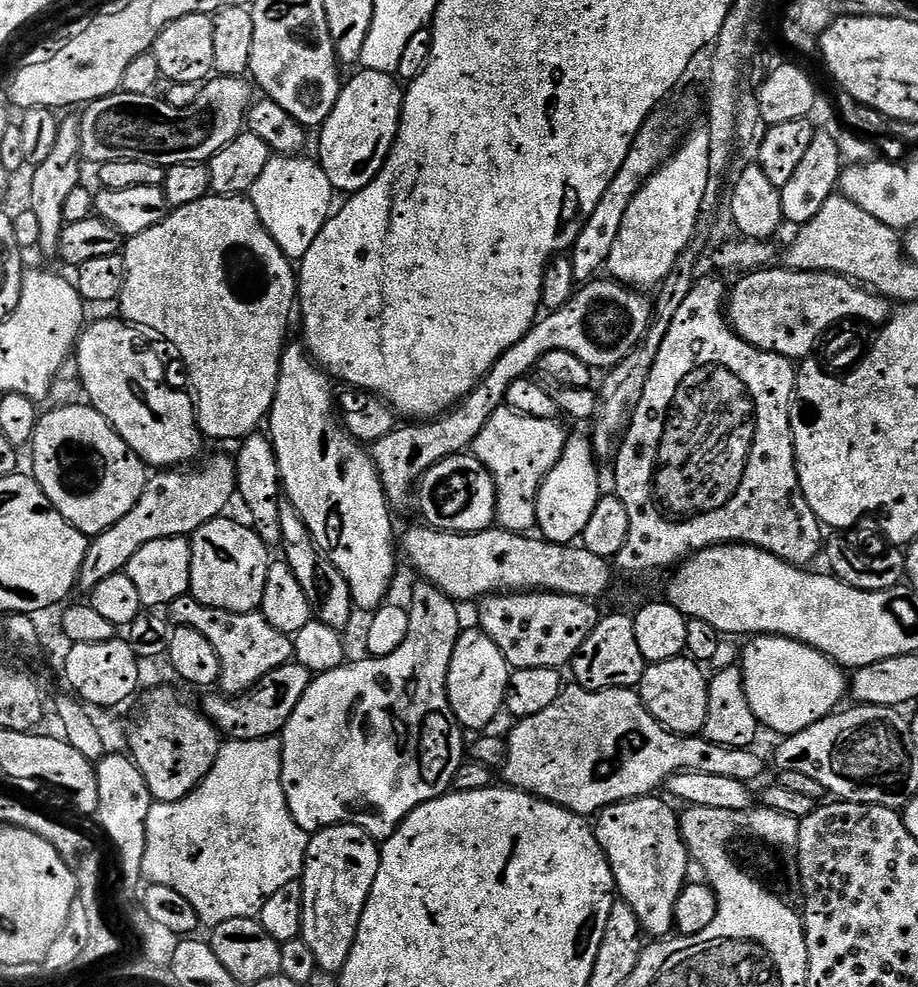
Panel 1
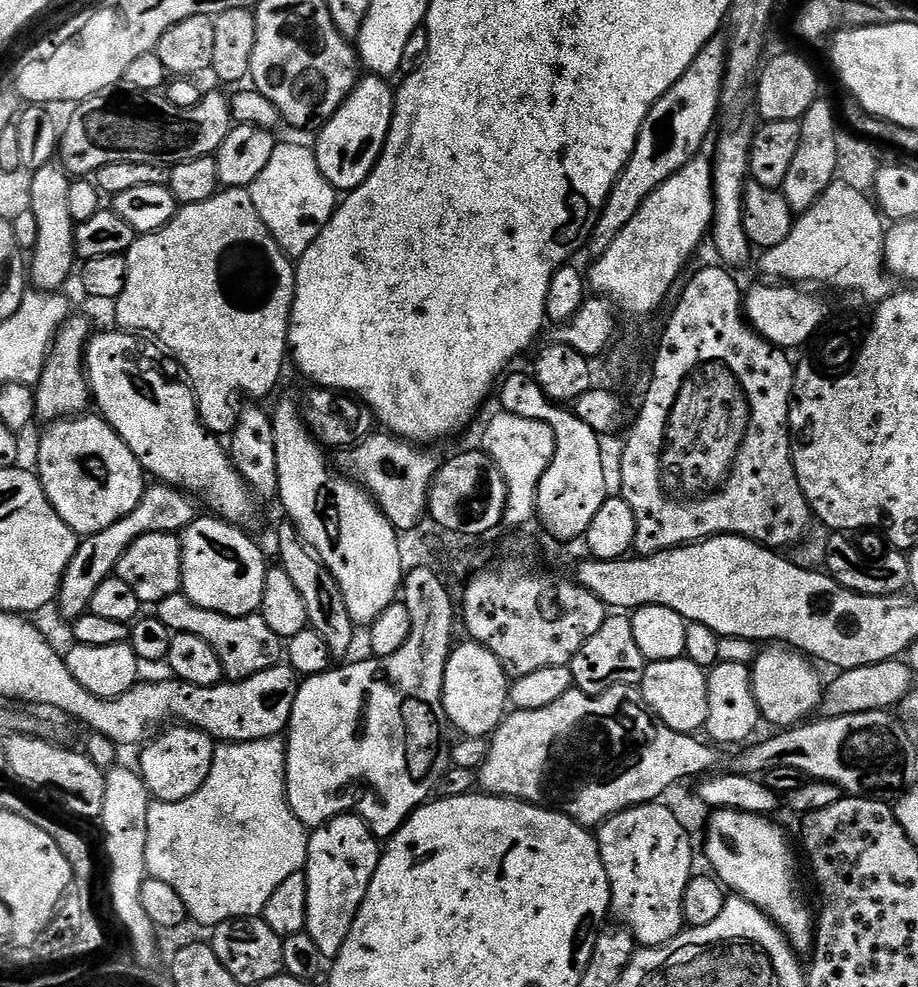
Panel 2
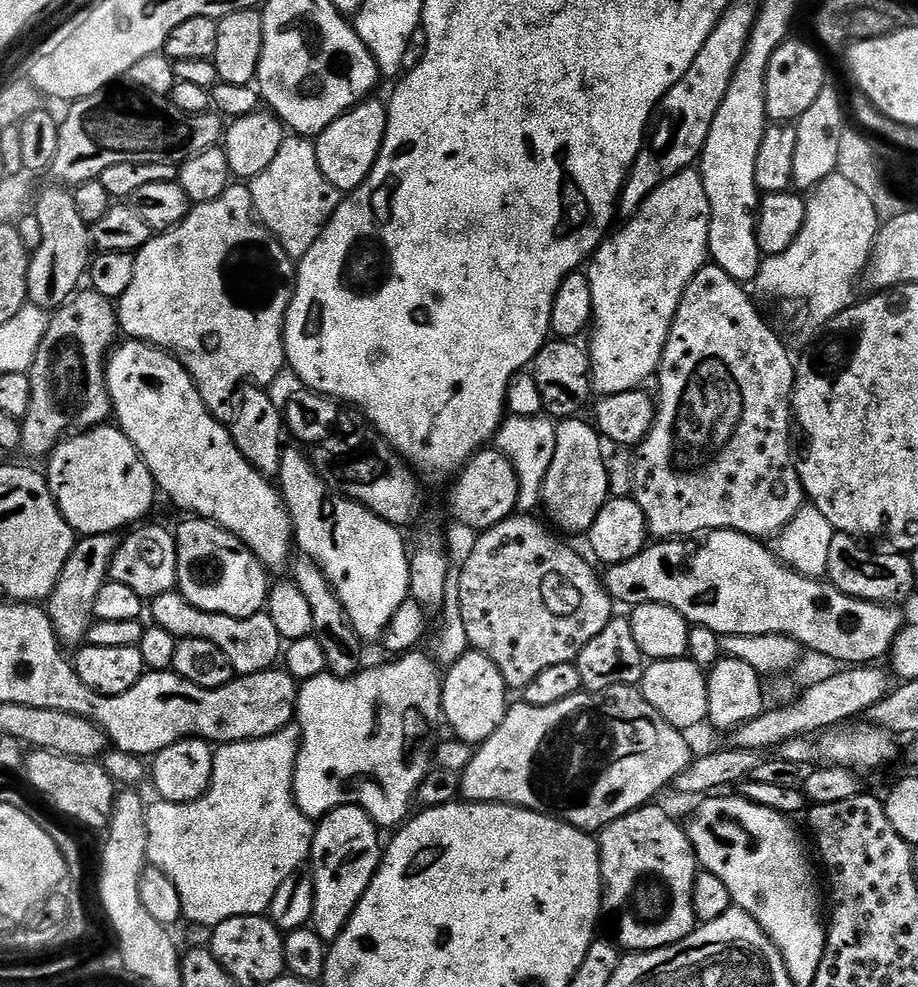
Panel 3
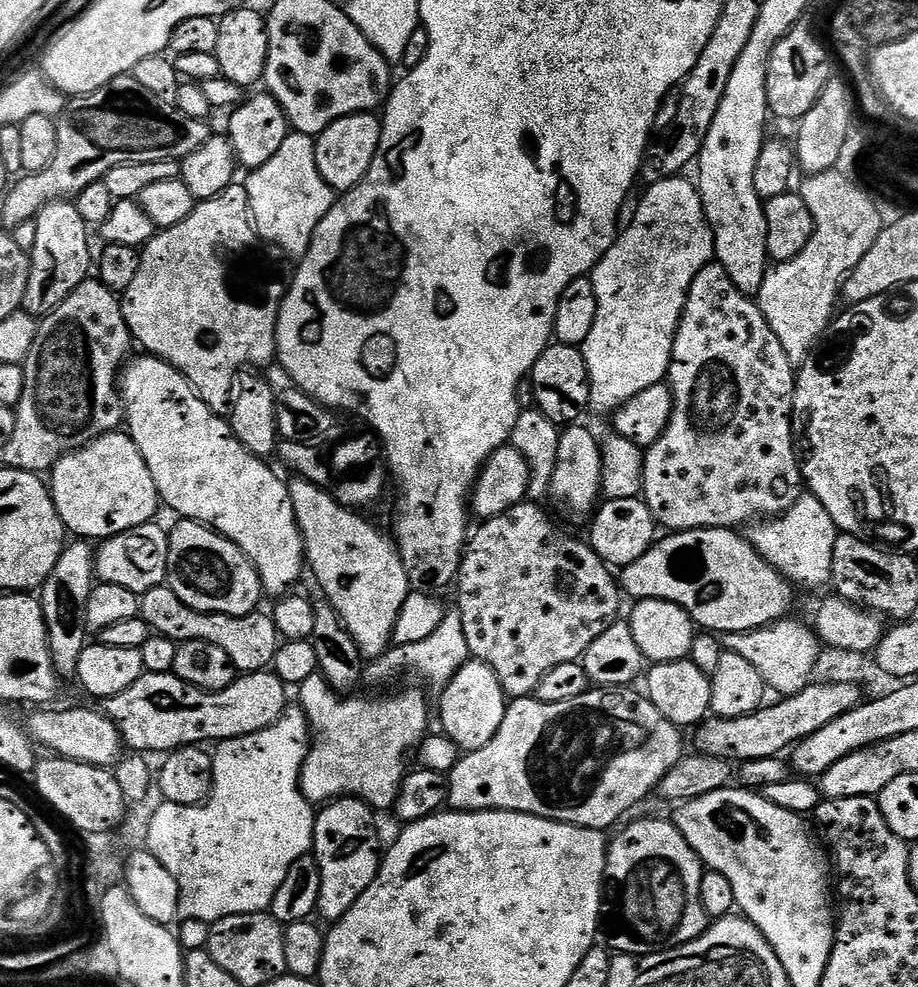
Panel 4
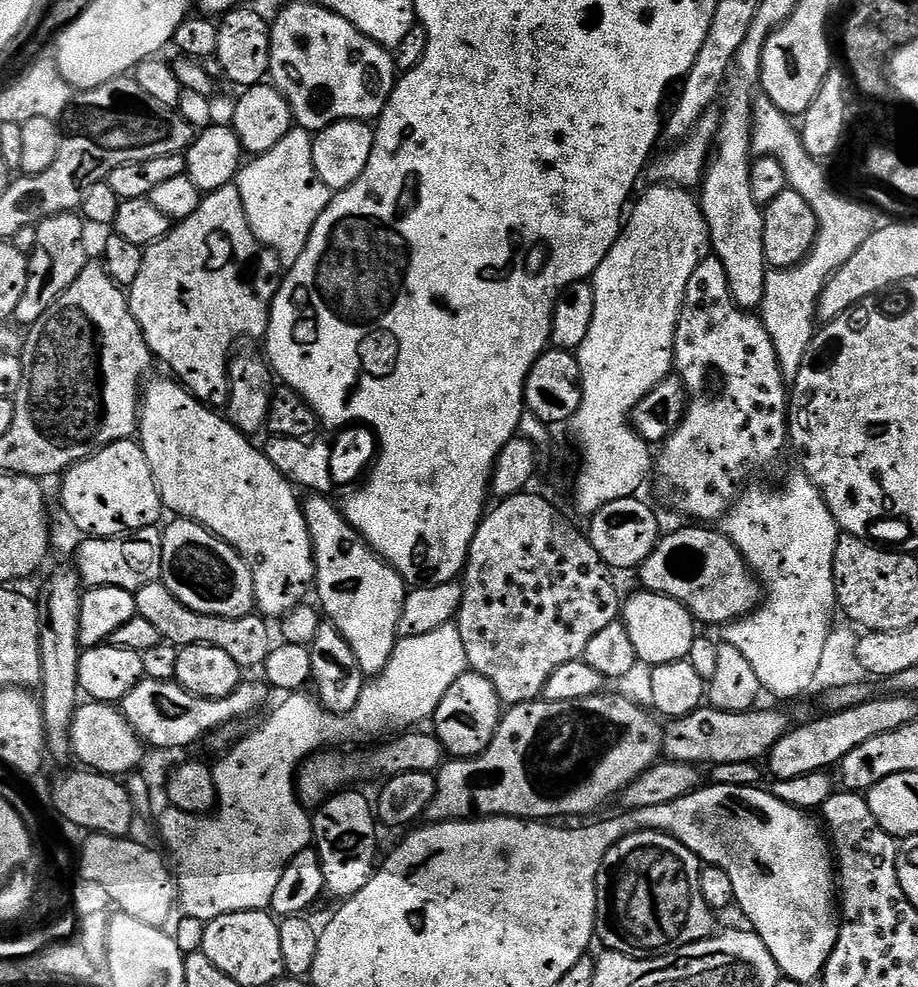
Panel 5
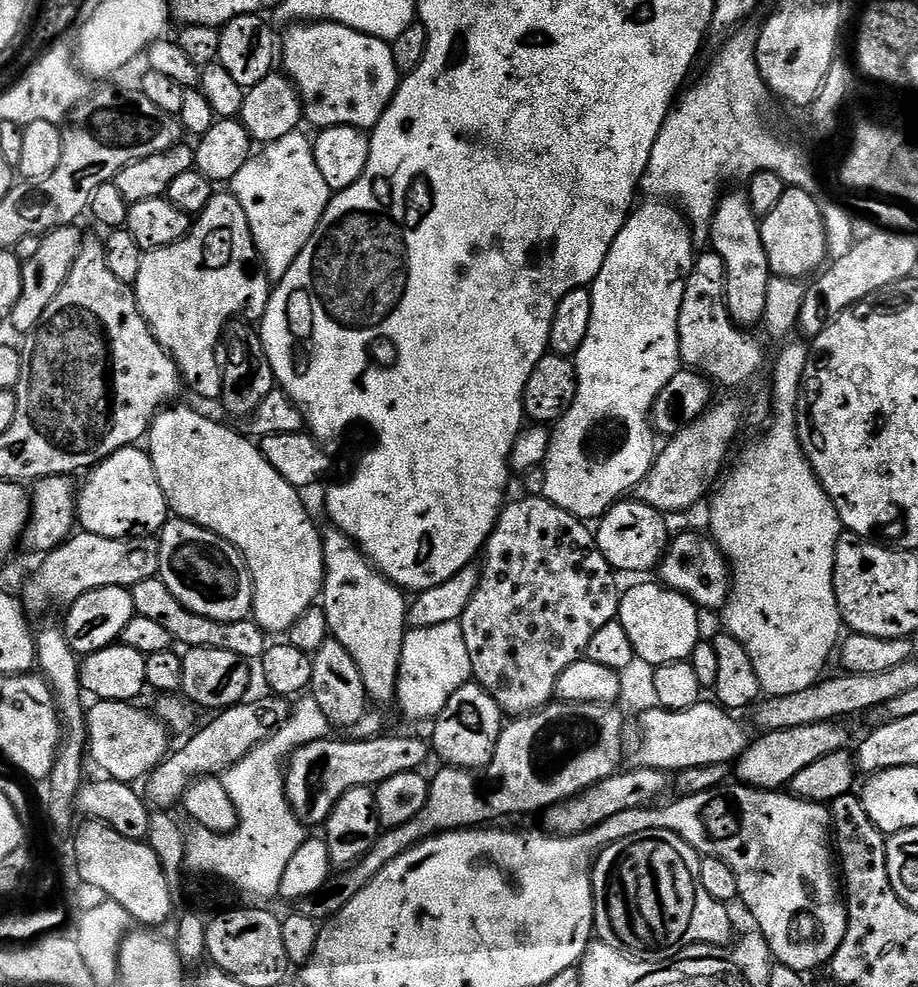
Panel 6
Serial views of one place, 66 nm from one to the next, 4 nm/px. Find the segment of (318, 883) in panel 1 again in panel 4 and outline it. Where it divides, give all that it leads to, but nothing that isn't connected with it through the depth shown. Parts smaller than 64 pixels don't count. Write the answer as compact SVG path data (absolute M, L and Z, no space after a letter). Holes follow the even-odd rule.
M337 798L316 813L312 847L320 871L320 893L316 906L321 921L342 919L371 886L380 870L382 852L376 849L376 820L372 816L375 816L373 809L355 798Z

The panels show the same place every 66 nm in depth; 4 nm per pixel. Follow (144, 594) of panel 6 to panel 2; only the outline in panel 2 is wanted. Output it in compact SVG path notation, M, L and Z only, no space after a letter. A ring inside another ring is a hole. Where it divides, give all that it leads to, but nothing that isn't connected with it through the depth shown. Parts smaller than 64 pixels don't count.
M183 591L170 594L170 598L162 598L160 604L155 605L154 615L173 634L194 634L202 638L202 642L210 642L214 646L214 654L224 667L225 677L229 681L245 680L267 668L277 667L282 660L282 641L270 626L258 615L227 616L218 614L214 610L206 610L184 595Z

